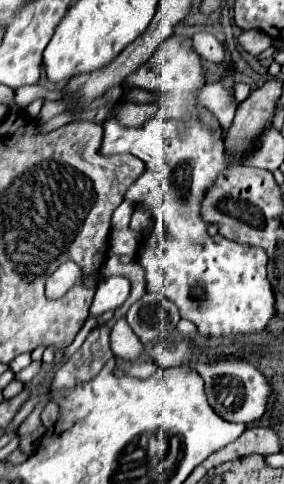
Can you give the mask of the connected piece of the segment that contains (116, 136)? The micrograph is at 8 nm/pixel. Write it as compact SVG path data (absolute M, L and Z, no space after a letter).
M110 116L102 124L104 130L104 142L100 144L100 154L104 156L114 156L114 154L124 154L130 150L134 138L138 136L138 128L128 128L122 126L116 116Z

